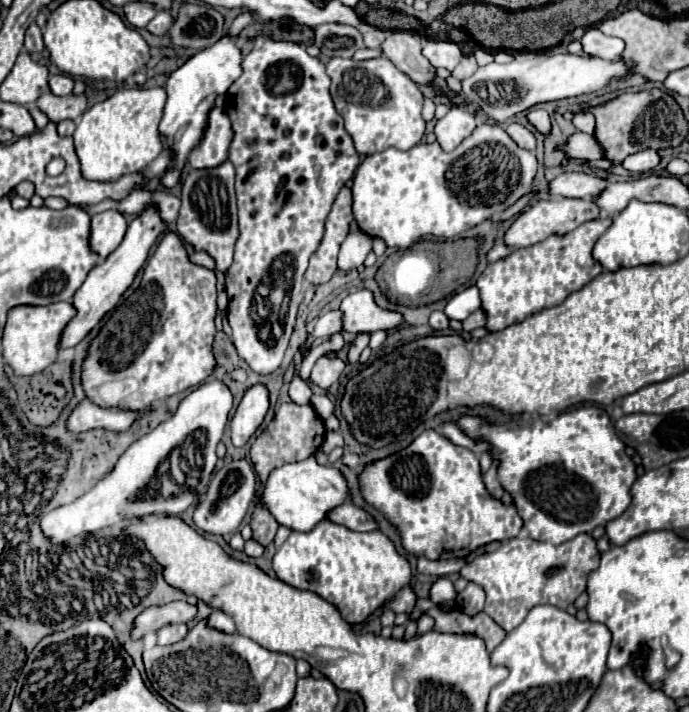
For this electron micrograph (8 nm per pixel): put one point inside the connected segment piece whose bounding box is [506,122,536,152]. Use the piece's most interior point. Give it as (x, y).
(520, 134)

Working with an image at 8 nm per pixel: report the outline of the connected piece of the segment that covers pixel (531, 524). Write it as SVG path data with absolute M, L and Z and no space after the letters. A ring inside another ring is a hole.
M598 406L574 408L548 422L544 422L540 416L524 416L504 426L480 424L480 418L466 416L460 420L460 428L476 440L488 438L494 444L490 454L502 462L498 470L500 482L504 490L512 494L514 506L524 520L524 528L534 540L562 544L578 534L590 534L596 526L606 526L610 520L622 516L632 502L630 488L638 478L636 464L626 454L624 442L616 436L612 420Z

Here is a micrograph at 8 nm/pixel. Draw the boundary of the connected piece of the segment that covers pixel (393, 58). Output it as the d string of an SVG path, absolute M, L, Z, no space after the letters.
M396 30L382 42L384 56L416 84L432 84L434 68L422 56L422 42L418 32Z

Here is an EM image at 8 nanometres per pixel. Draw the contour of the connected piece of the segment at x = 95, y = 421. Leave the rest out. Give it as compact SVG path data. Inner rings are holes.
M84 398L78 404L78 408L70 414L68 430L84 432L84 430L90 430L90 428L106 428L106 430L114 430L114 432L124 432L142 414L144 412L136 412L136 414L112 412L112 410L100 408L96 404L92 404L88 398Z

